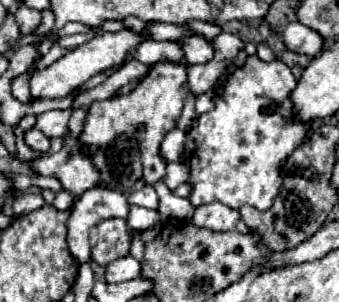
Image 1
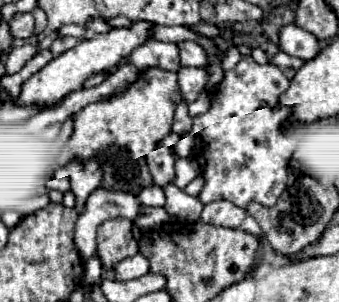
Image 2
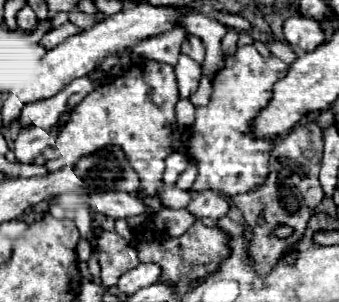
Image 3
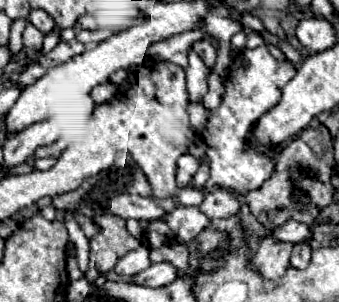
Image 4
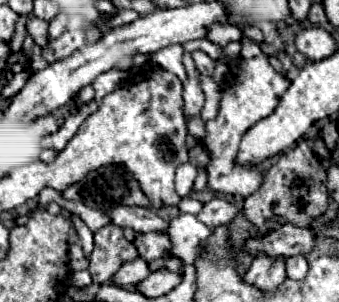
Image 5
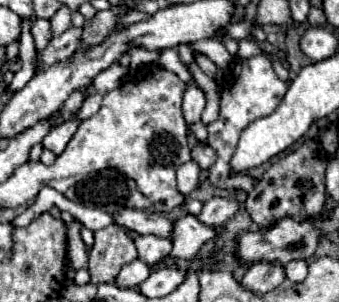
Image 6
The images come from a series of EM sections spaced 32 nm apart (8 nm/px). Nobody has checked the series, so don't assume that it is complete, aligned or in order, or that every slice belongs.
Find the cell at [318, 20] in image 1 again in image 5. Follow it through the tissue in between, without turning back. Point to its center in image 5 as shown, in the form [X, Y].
[317, 16]

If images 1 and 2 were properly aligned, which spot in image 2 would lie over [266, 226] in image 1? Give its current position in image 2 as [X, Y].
[273, 224]

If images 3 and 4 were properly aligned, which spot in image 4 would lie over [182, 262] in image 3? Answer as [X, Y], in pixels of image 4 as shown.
[192, 262]

